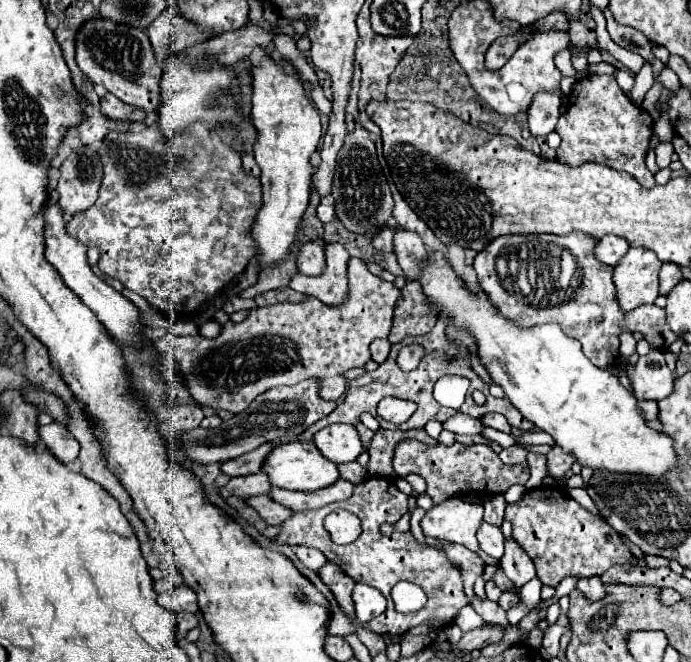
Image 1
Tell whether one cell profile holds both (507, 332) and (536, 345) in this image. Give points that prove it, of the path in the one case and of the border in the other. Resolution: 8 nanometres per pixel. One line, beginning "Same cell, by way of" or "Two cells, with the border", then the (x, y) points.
Same cell, by way of (521, 345)

